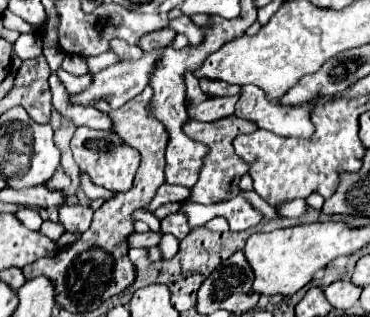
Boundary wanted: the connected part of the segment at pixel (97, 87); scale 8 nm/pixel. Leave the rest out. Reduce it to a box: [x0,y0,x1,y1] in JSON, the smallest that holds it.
[70,52,160,108]

